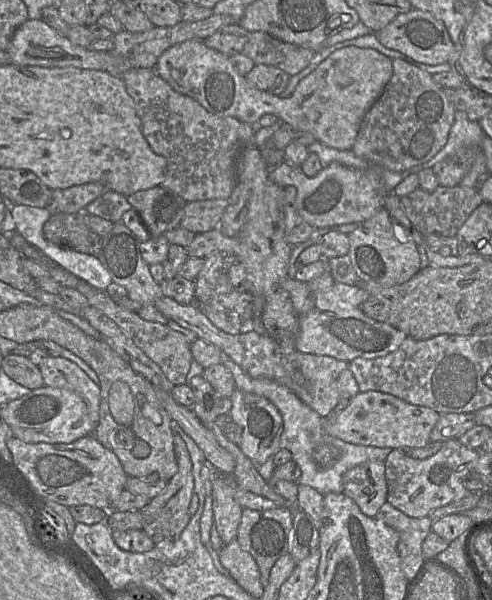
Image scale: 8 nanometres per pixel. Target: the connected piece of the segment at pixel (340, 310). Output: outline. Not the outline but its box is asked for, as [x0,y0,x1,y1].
[279,277,407,362]

